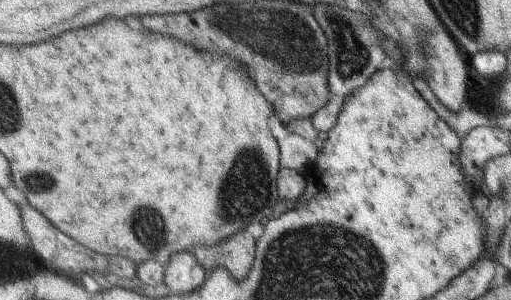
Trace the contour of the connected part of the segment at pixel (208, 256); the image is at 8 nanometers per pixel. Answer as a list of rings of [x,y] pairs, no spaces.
[[[241,231],[211,247],[197,245],[193,254],[204,267],[207,278],[217,266],[225,266],[235,277],[243,279],[253,263],[255,241],[248,231]]]

